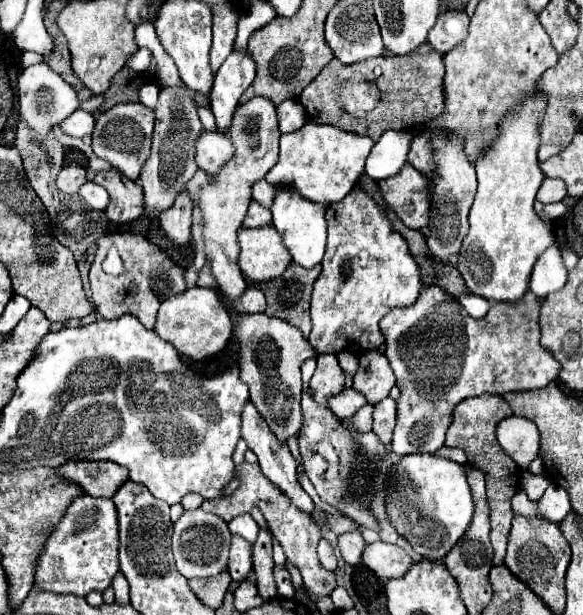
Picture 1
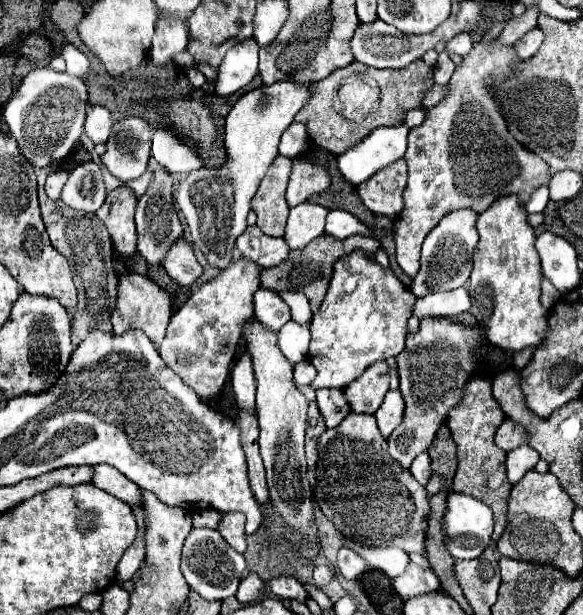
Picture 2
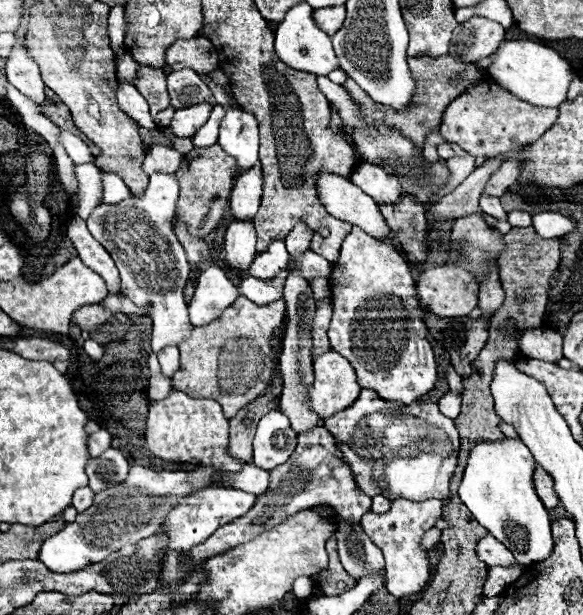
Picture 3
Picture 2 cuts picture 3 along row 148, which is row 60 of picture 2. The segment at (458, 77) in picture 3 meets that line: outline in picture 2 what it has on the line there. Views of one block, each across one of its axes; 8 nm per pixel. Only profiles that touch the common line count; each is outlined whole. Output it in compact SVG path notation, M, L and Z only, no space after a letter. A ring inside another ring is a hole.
M416 60L400 70L378 70L360 62L352 62L348 68L340 68L328 78L316 82L312 102L308 102L308 106L296 114L294 122L304 124L308 136L318 146L340 156L344 150L364 140L374 128L402 124L408 110L420 108L424 90L434 84L432 72L434 70L422 60Z

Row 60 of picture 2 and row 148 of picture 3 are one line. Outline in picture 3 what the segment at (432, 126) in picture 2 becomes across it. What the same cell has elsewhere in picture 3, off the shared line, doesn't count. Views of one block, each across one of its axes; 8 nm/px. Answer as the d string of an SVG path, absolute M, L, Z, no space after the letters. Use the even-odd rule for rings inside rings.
M484 80L478 86L468 88L468 92L458 96L454 102L450 102L442 118L440 134L446 142L458 144L474 158L492 158L528 146L536 138L540 138L556 122L556 118L556 108L532 106L502 90L496 82Z

